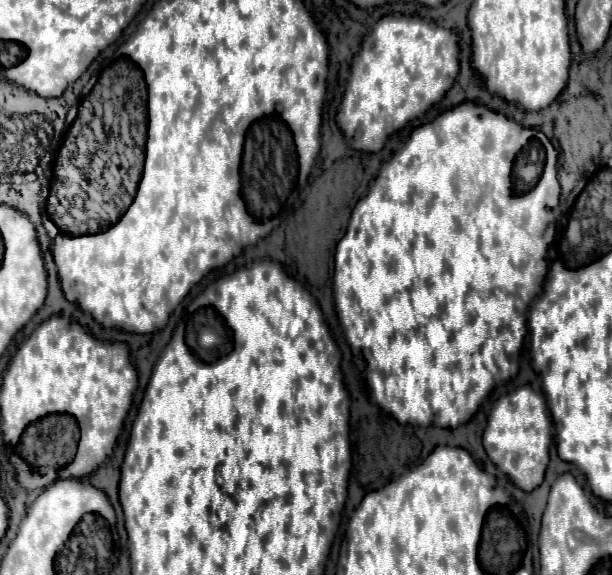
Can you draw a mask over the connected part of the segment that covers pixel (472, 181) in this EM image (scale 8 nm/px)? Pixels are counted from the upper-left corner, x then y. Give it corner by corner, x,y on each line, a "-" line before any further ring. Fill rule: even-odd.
462,102
452,110
442,112
436,116
432,122
418,126
408,142
398,150
388,162
382,164
380,174
366,194
362,198
352,216
350,216
350,230
346,230
344,238
336,246
336,274
334,274
334,302
336,302
336,312
340,318
340,324
344,328
346,340
352,348
358,348
368,362
366,370
366,380
372,390
372,398
378,402
380,408
386,412
392,412
392,416
400,424
420,424
420,426
442,426
442,428
458,428
460,424
468,422
476,410
488,395
496,388
498,383
507,383
516,377
518,372
518,362
516,358
520,356
520,348
524,344
528,334
528,322
526,322
526,312
530,306
529,296
524,296
522,288
526,286
528,294
532,300
538,296
544,286
546,274
548,274
548,262
546,262
546,252
548,246
554,240
556,234
556,216
554,208
558,206
560,198
560,182
558,182
558,150
550,142
548,144
548,154
550,154
550,166
542,174
542,180
524,194
516,194
512,186
512,162
522,150
522,146
532,138
532,130
526,130
518,122
506,118
500,112
494,112
486,108
484,104
474,104
474,102

